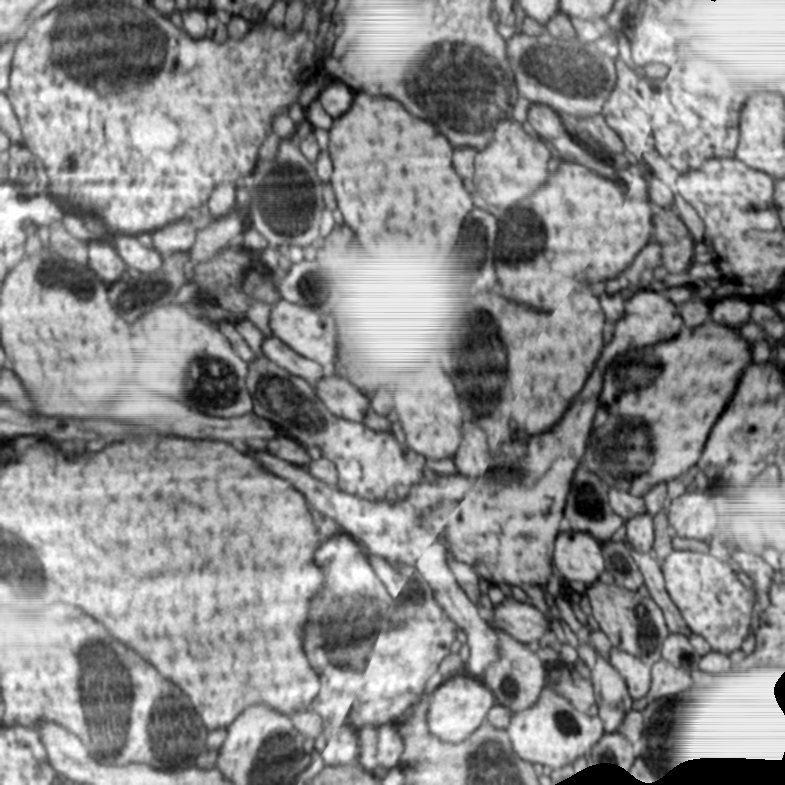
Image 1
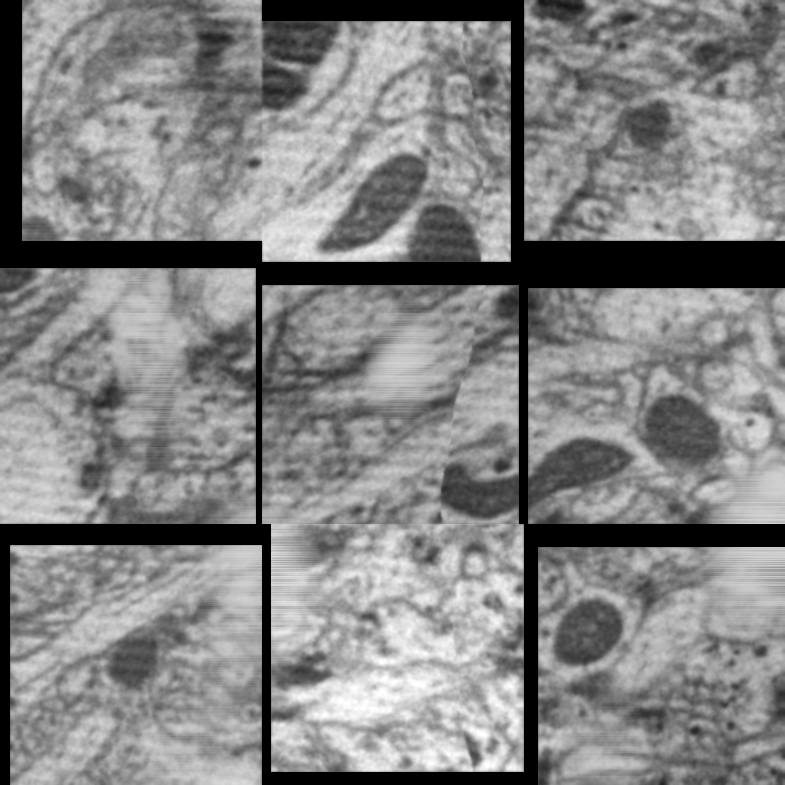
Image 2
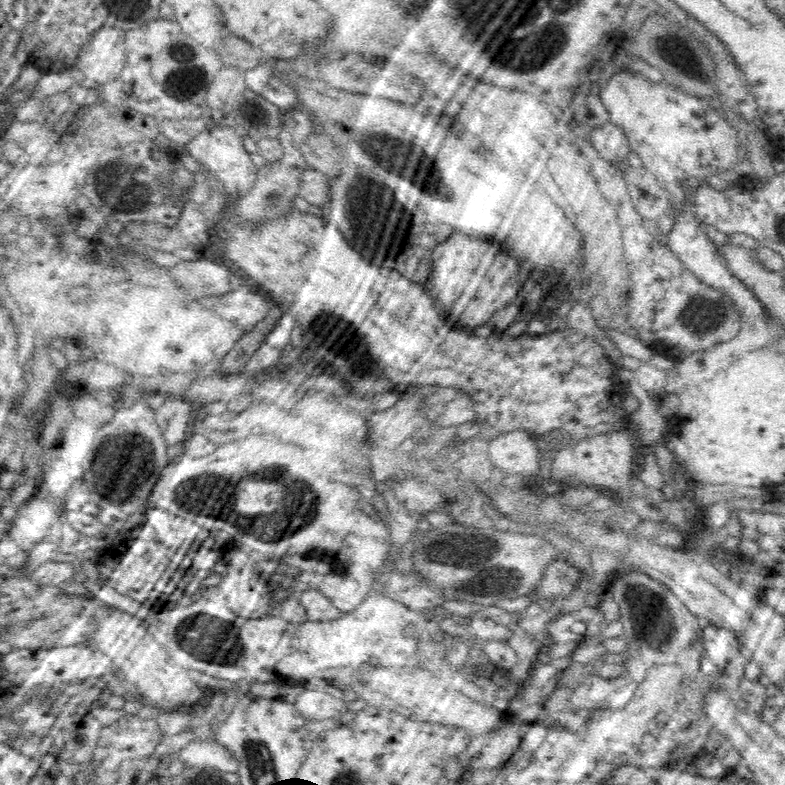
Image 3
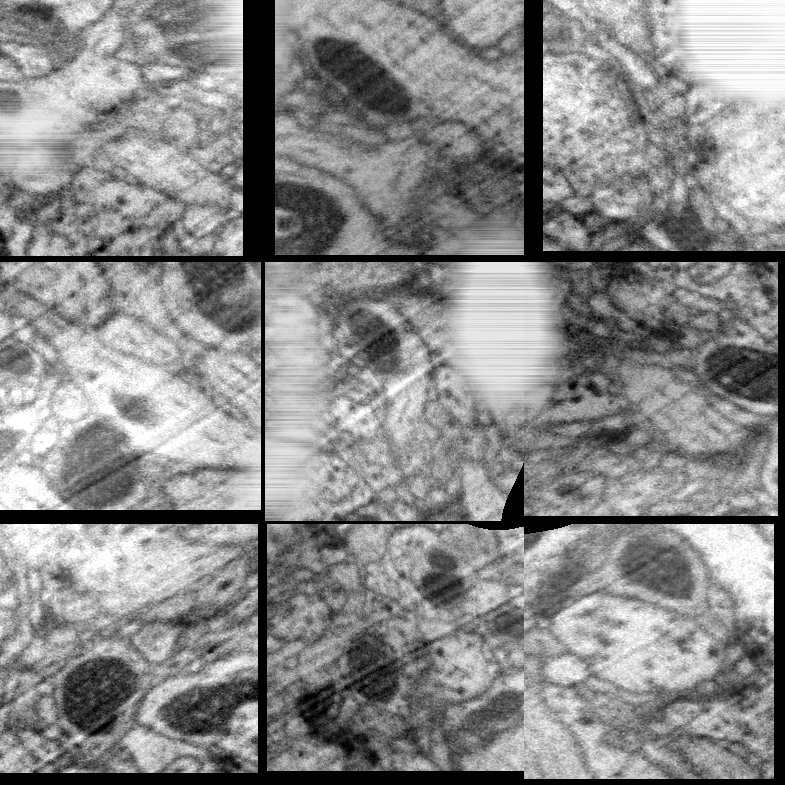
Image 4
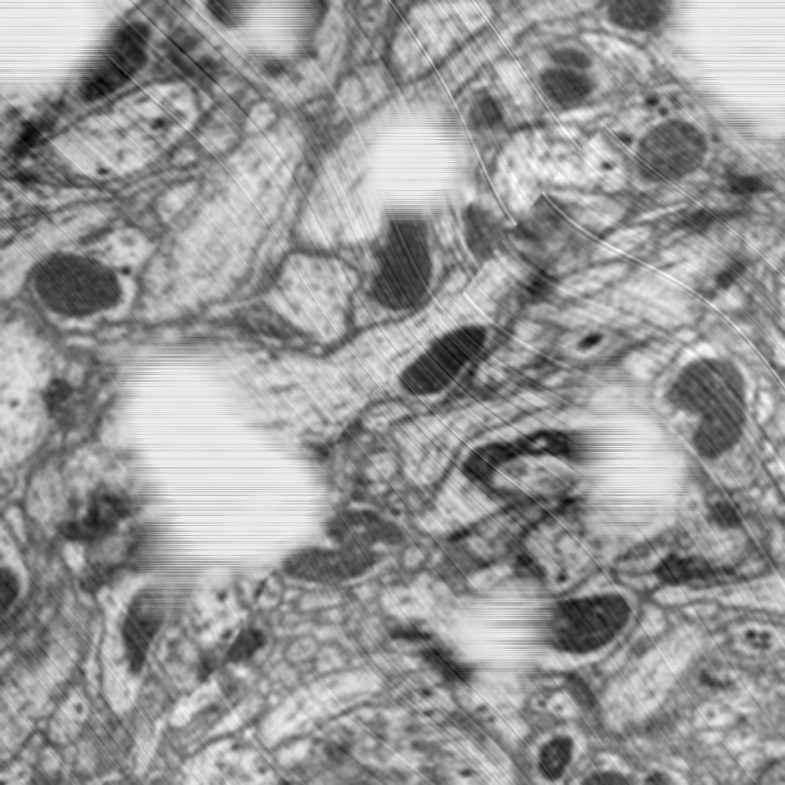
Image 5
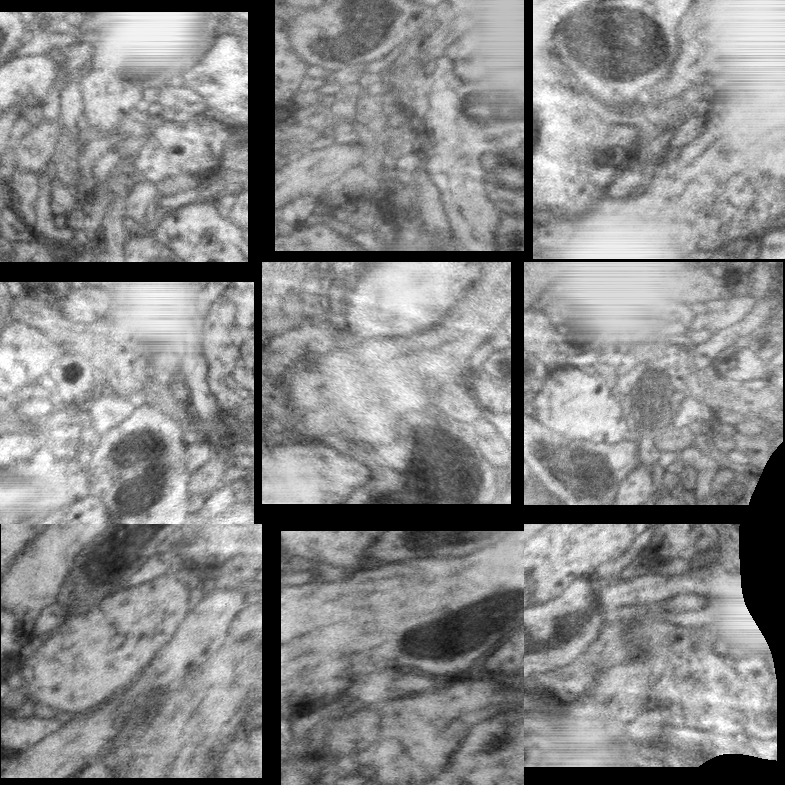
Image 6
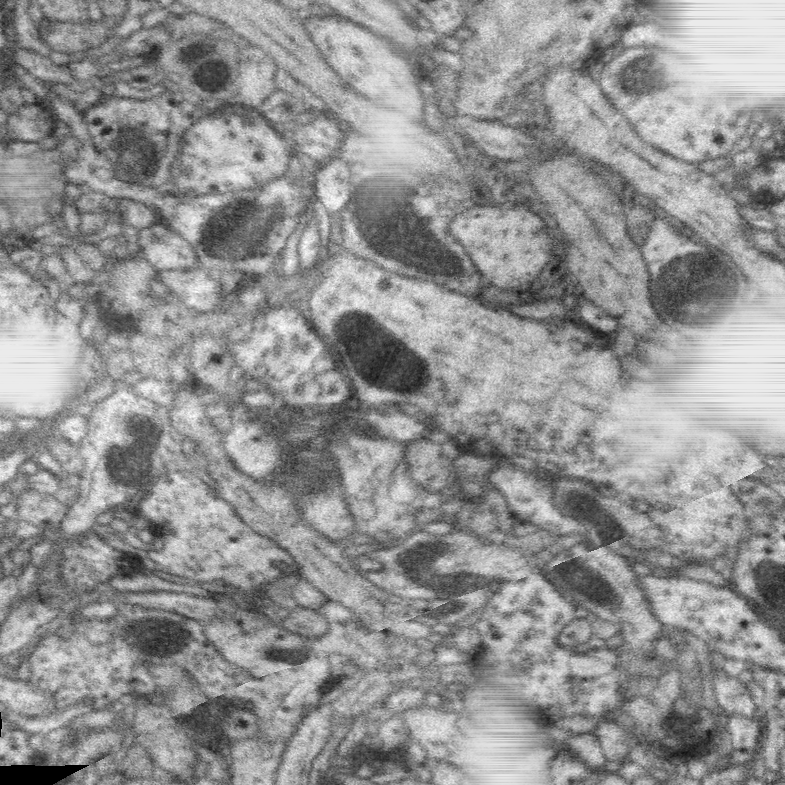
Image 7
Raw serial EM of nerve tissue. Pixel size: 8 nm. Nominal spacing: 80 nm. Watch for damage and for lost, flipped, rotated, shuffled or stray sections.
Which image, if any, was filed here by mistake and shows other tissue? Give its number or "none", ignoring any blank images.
1

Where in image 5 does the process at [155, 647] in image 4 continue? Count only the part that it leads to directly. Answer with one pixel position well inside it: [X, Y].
[646, 360]

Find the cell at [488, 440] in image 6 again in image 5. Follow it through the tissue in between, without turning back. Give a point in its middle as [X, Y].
[443, 223]

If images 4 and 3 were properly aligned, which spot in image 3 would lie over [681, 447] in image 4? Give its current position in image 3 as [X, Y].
[152, 706]

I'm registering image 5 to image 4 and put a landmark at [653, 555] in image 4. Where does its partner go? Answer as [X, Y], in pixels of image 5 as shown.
[114, 62]

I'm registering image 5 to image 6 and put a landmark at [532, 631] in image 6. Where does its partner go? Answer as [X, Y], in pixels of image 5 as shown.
[556, 623]

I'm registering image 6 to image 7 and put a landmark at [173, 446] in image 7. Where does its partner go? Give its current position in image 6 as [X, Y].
[95, 470]

